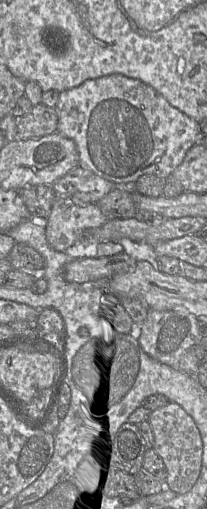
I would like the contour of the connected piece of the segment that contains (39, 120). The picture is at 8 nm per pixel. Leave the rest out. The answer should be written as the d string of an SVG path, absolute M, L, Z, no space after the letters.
M43 103L33 106L31 111L17 119L16 139L38 139L57 131L58 114L56 108Z

